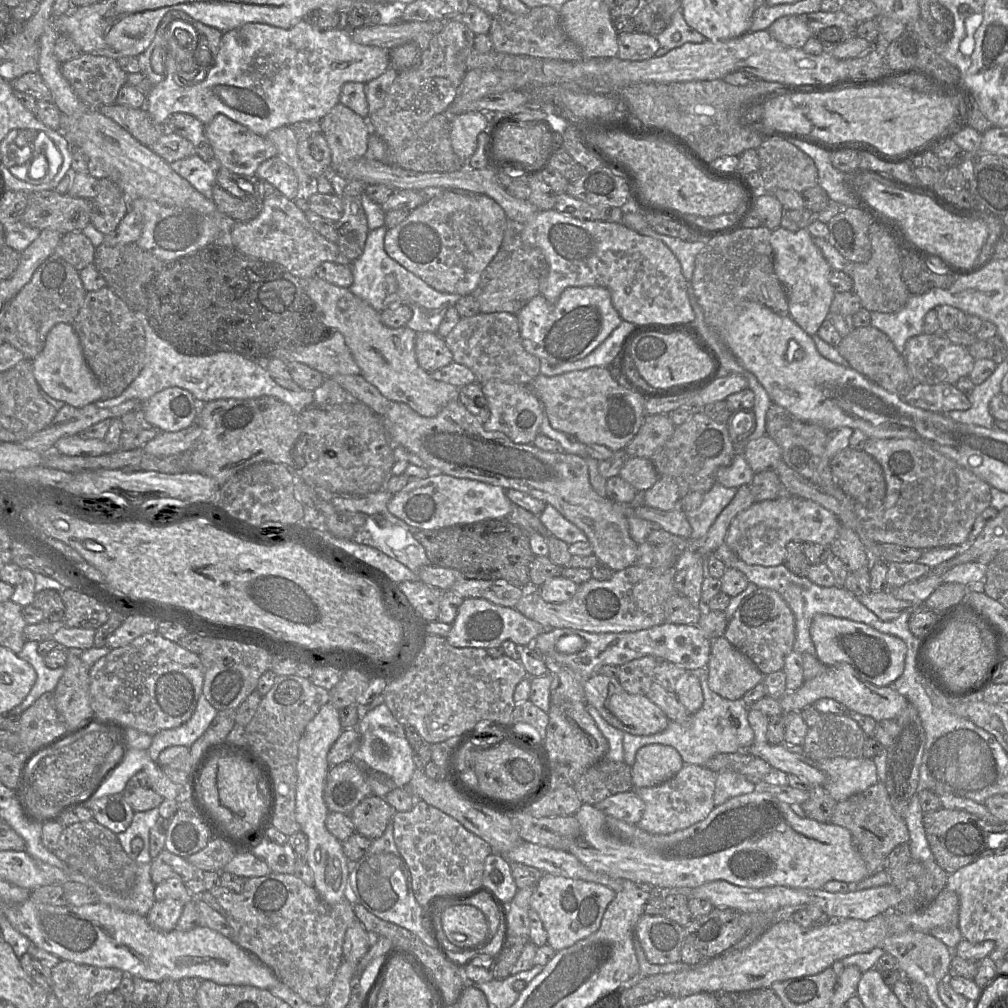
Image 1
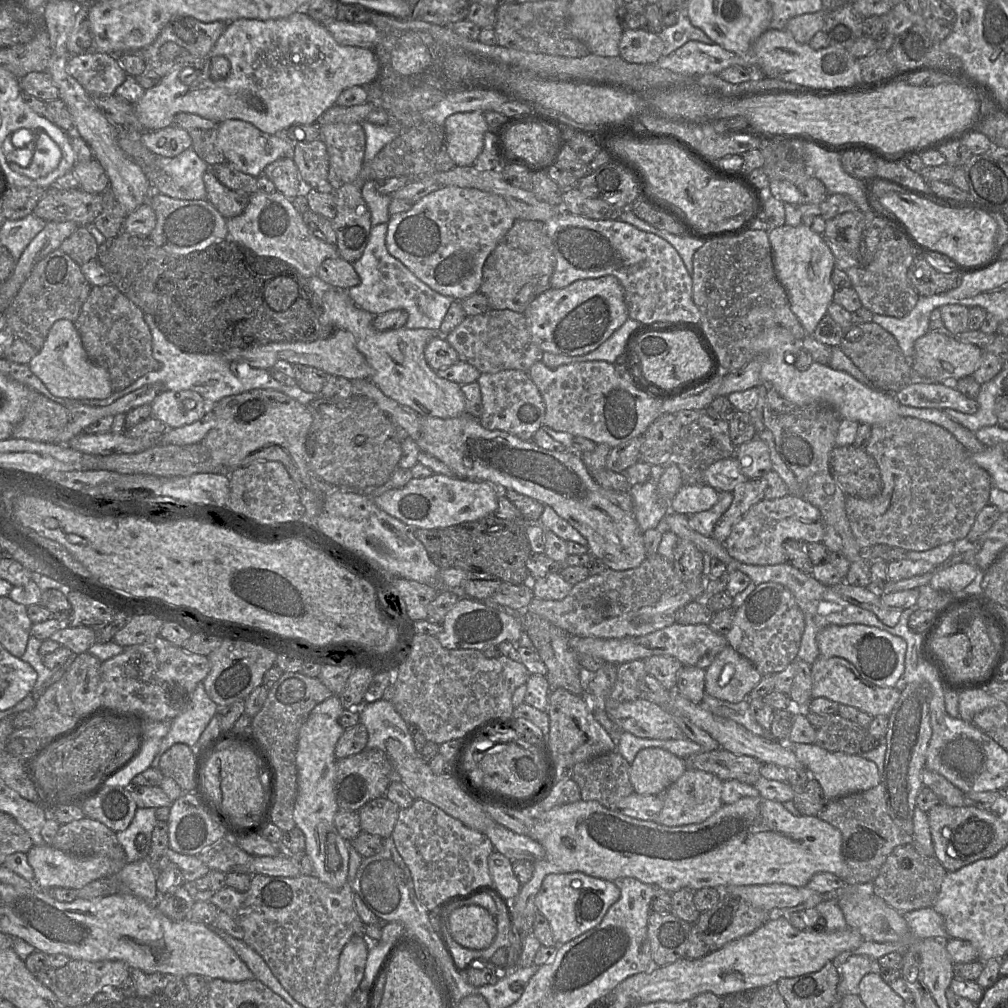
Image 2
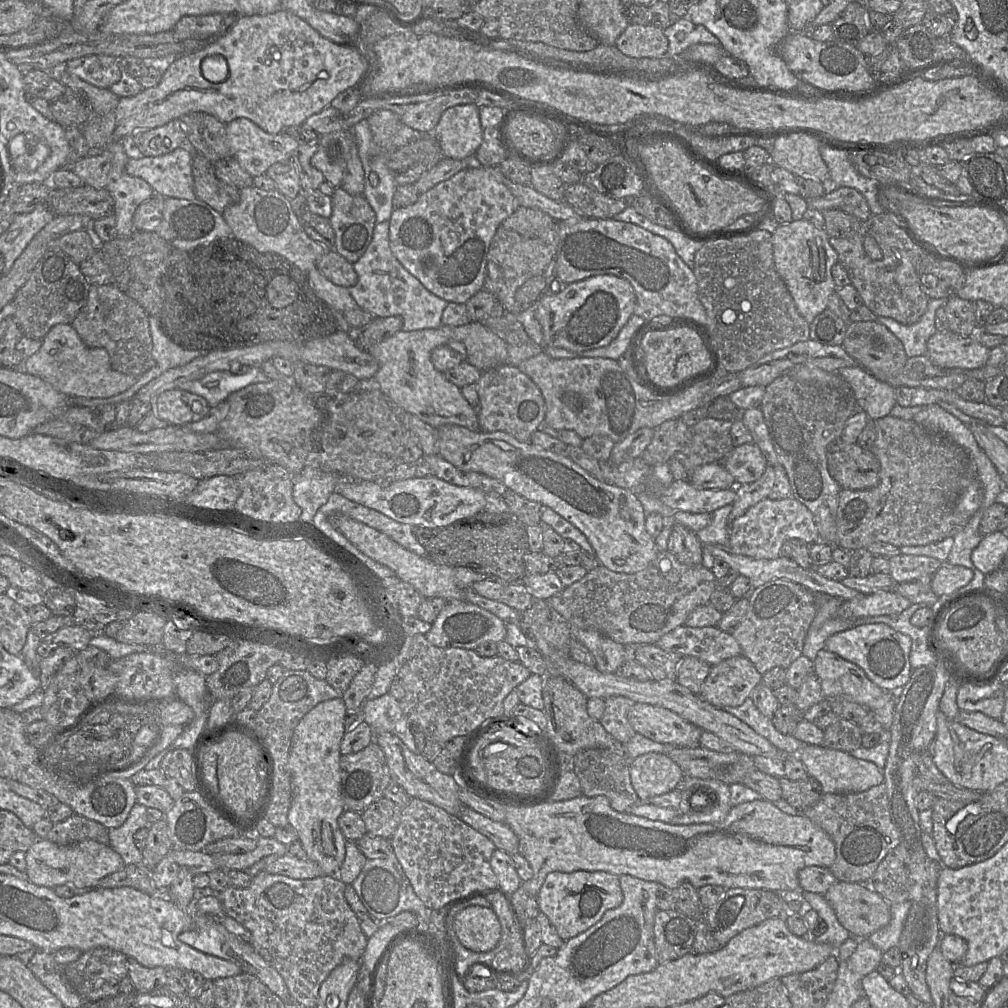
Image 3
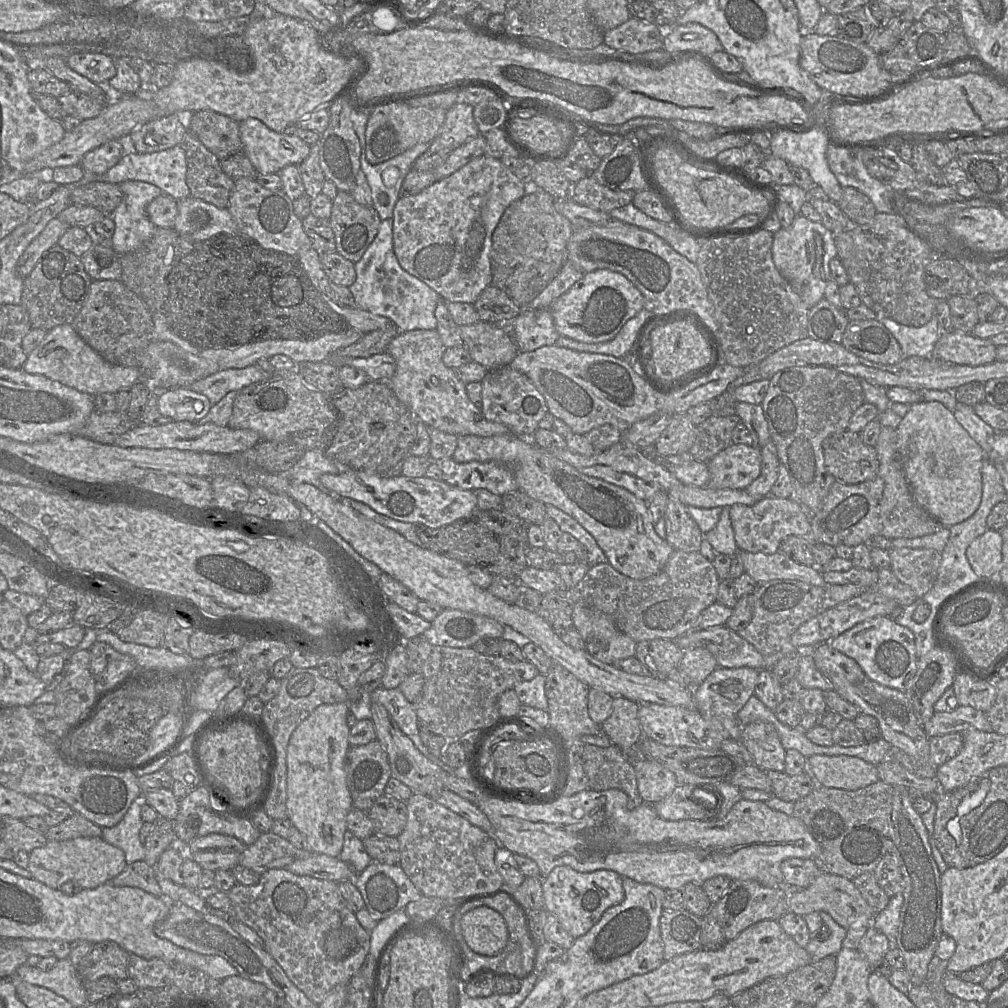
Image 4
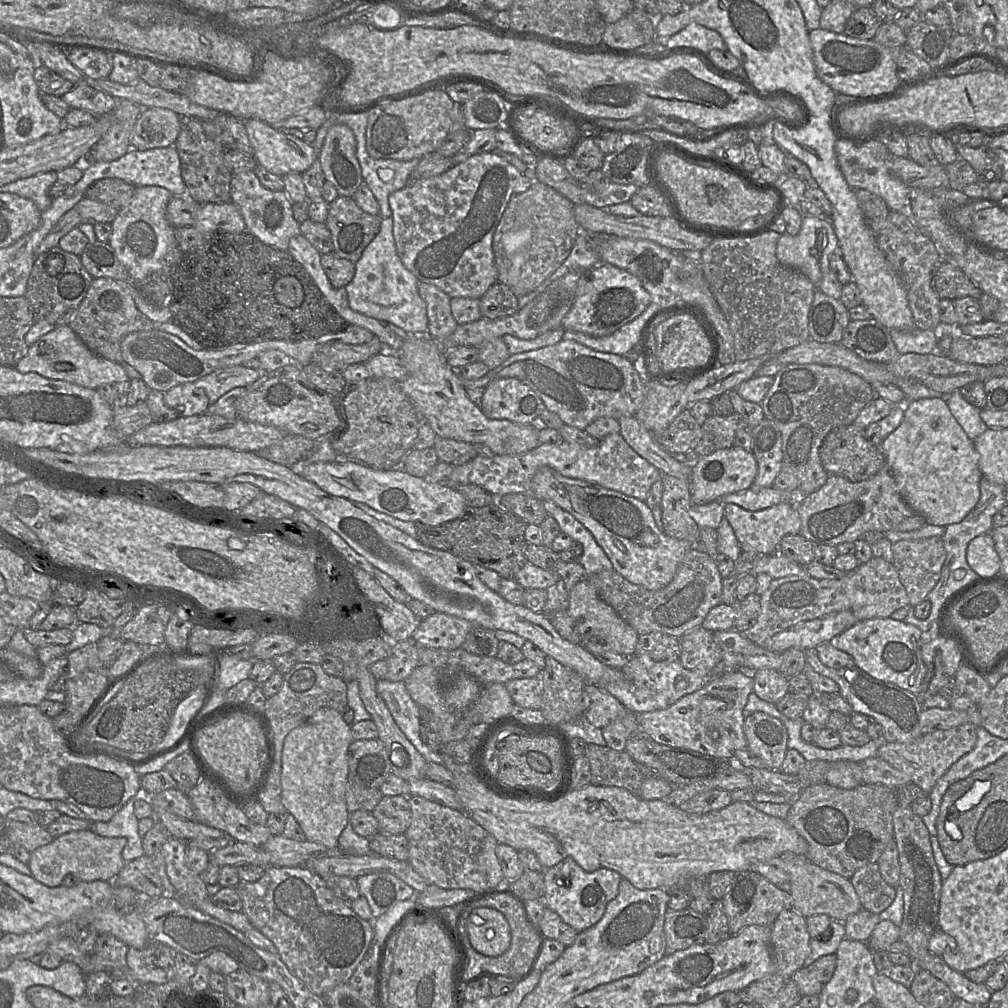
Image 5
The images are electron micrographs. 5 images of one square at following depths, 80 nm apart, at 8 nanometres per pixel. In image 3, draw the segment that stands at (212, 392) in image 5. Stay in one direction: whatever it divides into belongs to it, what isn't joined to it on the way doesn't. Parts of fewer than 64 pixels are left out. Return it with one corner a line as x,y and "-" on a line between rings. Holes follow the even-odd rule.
243,366
235,373
229,370
209,373
199,380
183,383
181,389
203,397
213,407
248,385
269,380
260,367

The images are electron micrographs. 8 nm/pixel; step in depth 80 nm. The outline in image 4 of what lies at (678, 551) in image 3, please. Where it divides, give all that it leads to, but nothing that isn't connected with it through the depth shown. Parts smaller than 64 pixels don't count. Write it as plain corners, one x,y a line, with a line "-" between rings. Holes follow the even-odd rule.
668,499
663,519
666,541
675,551
700,552
704,534
688,514
684,504
678,500

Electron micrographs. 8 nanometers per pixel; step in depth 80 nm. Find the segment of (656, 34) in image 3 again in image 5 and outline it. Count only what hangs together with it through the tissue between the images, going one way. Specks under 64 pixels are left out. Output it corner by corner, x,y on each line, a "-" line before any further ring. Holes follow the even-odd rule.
630,14
617,22
607,24
603,35
603,45
613,50
640,52
637,48
645,45
645,38

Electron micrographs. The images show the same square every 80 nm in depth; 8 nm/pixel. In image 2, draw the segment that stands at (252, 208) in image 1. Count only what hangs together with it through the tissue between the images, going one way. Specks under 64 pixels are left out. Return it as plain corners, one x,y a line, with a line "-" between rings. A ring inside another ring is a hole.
209,168
204,176
203,182
206,189
206,200
221,214
225,220
241,215
249,200
244,193
237,193
222,185

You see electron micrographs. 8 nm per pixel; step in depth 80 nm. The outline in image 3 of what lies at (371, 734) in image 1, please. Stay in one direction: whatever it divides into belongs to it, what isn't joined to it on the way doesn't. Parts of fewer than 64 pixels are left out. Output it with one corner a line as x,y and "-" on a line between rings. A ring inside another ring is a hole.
386,693
375,699
367,699
356,709
358,719
353,724
366,721
375,736
383,732
397,735
414,753
420,754
410,728
410,720
404,714
400,701

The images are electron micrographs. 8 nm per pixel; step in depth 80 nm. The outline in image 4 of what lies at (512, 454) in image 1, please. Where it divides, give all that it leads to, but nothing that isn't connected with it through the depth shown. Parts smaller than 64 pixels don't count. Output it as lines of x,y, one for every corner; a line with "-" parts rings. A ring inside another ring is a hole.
513,434
458,436
452,459
458,463
494,461
507,466
513,472
518,490
574,518
595,539
607,562
630,578
646,579
657,574
675,551
666,539
657,535
647,502
624,488
579,472
527,439

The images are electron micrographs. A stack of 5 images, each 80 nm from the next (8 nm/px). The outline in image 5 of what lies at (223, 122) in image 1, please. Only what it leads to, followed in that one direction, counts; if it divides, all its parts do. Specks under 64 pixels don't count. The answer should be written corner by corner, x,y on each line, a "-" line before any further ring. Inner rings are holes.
247,120
245,128
257,164
270,173
281,177
290,173
302,174
318,158
319,152
313,145
261,120

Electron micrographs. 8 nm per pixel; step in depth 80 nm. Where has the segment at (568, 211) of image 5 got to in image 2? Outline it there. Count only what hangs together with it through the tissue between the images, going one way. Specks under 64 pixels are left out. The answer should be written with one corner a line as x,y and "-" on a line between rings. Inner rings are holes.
516,219
487,258
479,292
488,300
490,310
511,310
524,313
540,294
551,288
556,258
545,222

